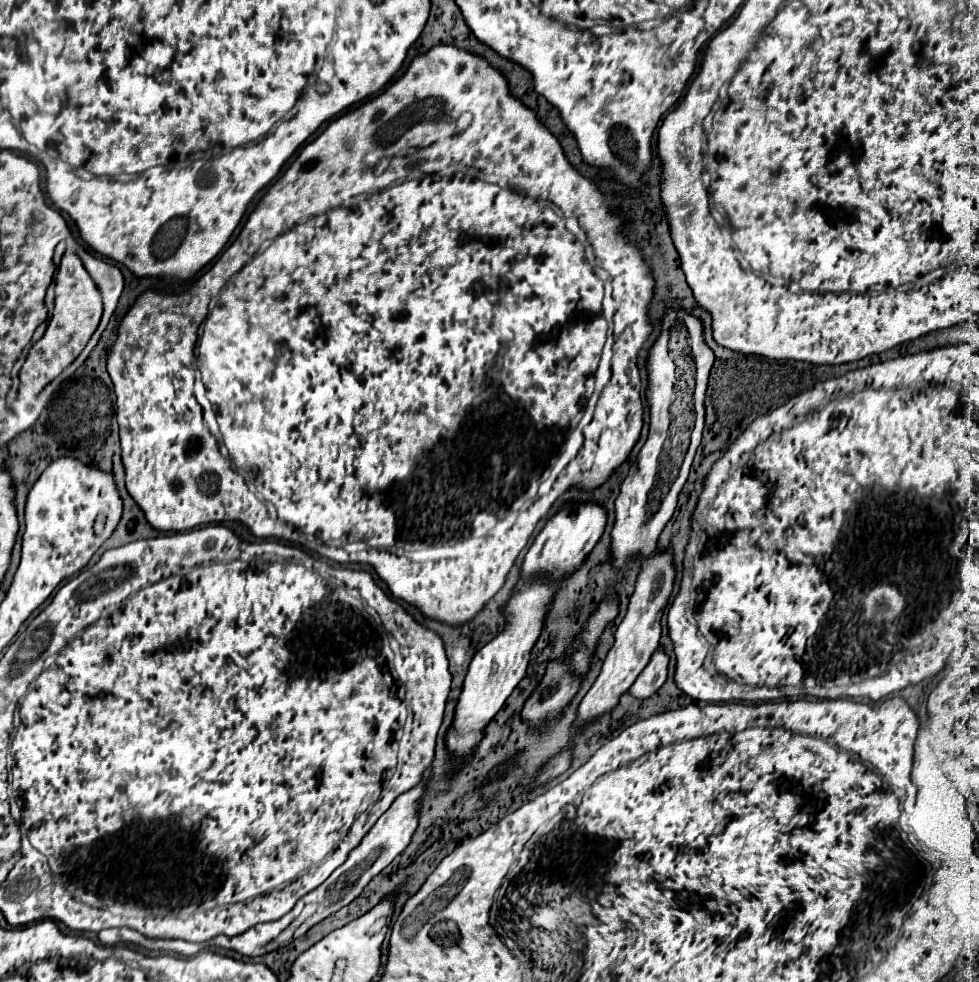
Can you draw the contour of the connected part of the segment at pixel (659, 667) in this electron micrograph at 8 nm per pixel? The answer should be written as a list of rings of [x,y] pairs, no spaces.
[[[655,650],[655,654],[649,660],[649,664],[637,676],[635,684],[631,686],[631,690],[629,690],[631,696],[635,696],[639,700],[645,700],[645,698],[653,696],[663,686],[663,682],[667,678],[667,664],[669,664],[669,658],[665,656],[665,652]]]

